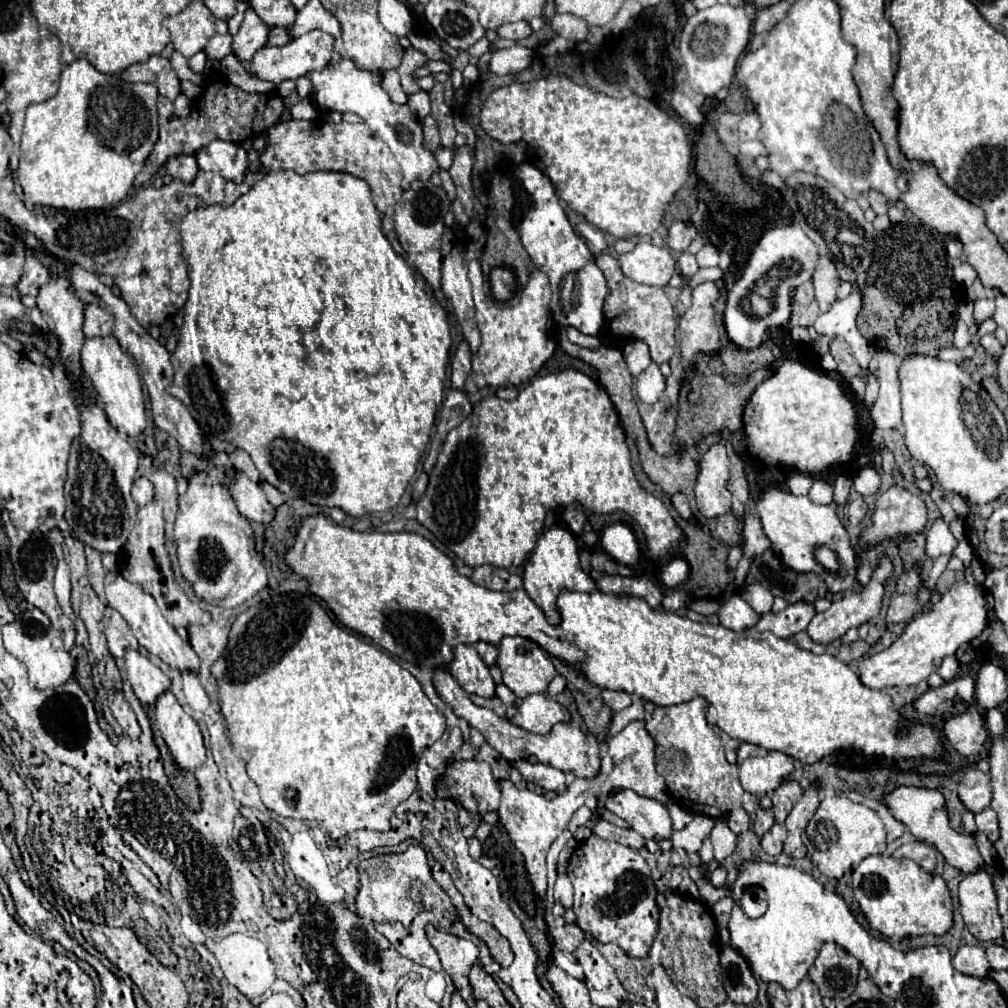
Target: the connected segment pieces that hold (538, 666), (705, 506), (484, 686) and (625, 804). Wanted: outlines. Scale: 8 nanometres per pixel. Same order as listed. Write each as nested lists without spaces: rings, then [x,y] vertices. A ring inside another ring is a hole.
[[[505,637],[499,643],[497,665],[503,673],[503,683],[519,699],[533,693],[547,695],[547,685],[557,675],[551,657],[539,645],[523,637]]]
[[[713,445],[703,455],[697,485],[695,485],[697,509],[703,517],[717,519],[721,515],[731,513],[727,479],[729,479],[729,459],[725,447]]]
[[[473,645],[455,647],[455,659],[449,663],[449,673],[469,695],[475,693],[479,697],[495,697],[495,683],[489,667],[481,661]]]
[[[621,789],[619,793],[609,795],[605,801],[599,803],[613,811],[617,817],[625,819],[631,829],[635,829],[645,839],[671,839],[673,825],[669,819],[669,811],[663,803],[641,797],[629,789]]]

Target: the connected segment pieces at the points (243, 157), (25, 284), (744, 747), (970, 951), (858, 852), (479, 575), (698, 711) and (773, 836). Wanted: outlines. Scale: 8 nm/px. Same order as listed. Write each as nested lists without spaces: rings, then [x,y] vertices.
[[[219,139],[211,141],[195,157],[197,157],[199,169],[219,173],[233,183],[243,183],[245,171],[249,167],[247,151],[241,145],[219,141]]]
[[[27,255],[27,261],[25,261],[25,271],[23,271],[23,277],[17,285],[19,293],[21,295],[37,295],[39,287],[43,283],[47,283],[51,279],[51,273],[49,269],[33,255]]]
[[[741,743],[739,751],[737,751],[737,764],[740,765],[743,762],[743,759],[747,757],[757,757],[757,755],[765,755],[767,751],[757,747],[757,745],[751,745],[751,743]]]
[[[965,945],[953,957],[953,967],[971,977],[987,977],[989,975],[989,961],[983,947]]]
[[[843,795],[825,797],[807,825],[807,837],[811,843],[811,861],[829,879],[841,879],[847,871],[857,867],[865,857],[885,851],[885,829],[875,811],[865,805],[853,803]]]
[[[481,565],[473,569],[471,581],[477,585],[483,585],[487,589],[493,591],[513,591],[513,589],[521,589],[521,577],[515,573],[509,573],[507,569],[499,569],[493,565]]]
[[[695,697],[681,705],[657,707],[653,715],[645,721],[645,729],[655,741],[657,773],[665,777],[673,801],[693,815],[719,819],[737,807],[743,807],[747,813],[751,813],[755,811],[757,799],[741,787],[737,765],[731,765],[725,759],[721,737],[715,735],[705,719],[705,713],[705,697]]]
[[[775,823],[763,837],[761,837],[761,847],[769,853],[769,855],[779,855],[783,851],[783,843],[787,837],[787,829],[785,825]]]

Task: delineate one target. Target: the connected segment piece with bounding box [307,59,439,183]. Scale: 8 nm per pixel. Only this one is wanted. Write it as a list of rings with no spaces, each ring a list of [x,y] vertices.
[[[341,59],[339,63],[329,63],[323,71],[311,71],[307,79],[311,79],[313,85],[311,95],[321,107],[329,111],[339,111],[339,113],[349,111],[359,115],[371,127],[371,131],[375,131],[389,145],[391,153],[401,165],[405,183],[411,183],[413,179],[427,181],[435,171],[439,171],[435,155],[431,155],[431,151],[423,147],[421,121],[411,113],[407,105],[397,105],[389,99],[389,95],[381,87],[379,75],[361,71],[349,59]]]

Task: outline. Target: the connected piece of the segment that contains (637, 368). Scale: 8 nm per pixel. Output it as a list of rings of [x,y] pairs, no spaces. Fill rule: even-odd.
[[[633,339],[631,343],[625,345],[623,357],[625,357],[625,363],[627,363],[631,375],[639,375],[641,371],[645,371],[651,365],[649,347],[645,341],[639,341],[639,339]]]

